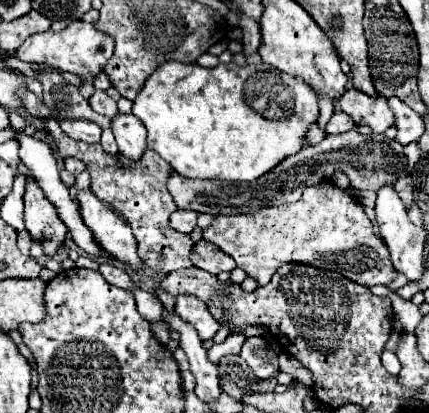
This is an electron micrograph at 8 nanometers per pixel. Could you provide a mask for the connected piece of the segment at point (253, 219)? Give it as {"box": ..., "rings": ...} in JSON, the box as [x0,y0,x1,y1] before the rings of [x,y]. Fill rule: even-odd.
{"box":[204,180,398,286],"rings":[[[330,180],[306,188],[302,198],[290,206],[270,206],[238,216],[216,216],[212,226],[204,230],[204,240],[214,242],[230,254],[238,268],[256,278],[260,286],[270,282],[276,266],[294,260],[334,270],[364,286],[390,284],[398,276],[390,262],[390,250],[374,234],[362,204]]]}

